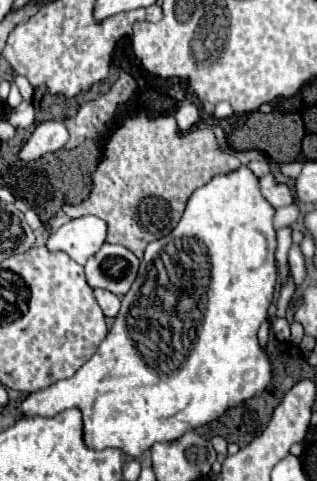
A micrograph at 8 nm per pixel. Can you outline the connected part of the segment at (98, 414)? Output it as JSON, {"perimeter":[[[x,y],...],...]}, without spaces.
{"perimeter":[[[240,167],[234,173],[216,175],[216,177],[212,177],[210,183],[196,189],[192,193],[192,197],[188,199],[186,211],[184,211],[178,227],[170,235],[166,235],[158,241],[152,241],[148,245],[148,249],[144,253],[144,259],[140,263],[138,277],[132,283],[130,291],[122,297],[122,309],[120,309],[110,333],[100,343],[96,355],[90,361],[86,361],[70,379],[56,381],[54,385],[46,387],[38,393],[32,393],[28,399],[24,399],[22,407],[20,407],[22,413],[24,415],[52,417],[52,415],[58,415],[64,409],[78,407],[82,411],[82,417],[84,417],[84,441],[90,449],[100,451],[100,449],[108,449],[108,447],[118,447],[130,457],[140,457],[154,443],[180,439],[186,431],[192,431],[200,425],[206,425],[206,423],[218,419],[226,409],[236,407],[238,403],[244,403],[246,399],[262,393],[268,387],[270,379],[272,379],[272,367],[270,367],[270,359],[268,359],[266,351],[258,343],[256,333],[258,333],[260,323],[268,317],[266,311],[272,303],[274,287],[276,287],[276,281],[278,281],[278,269],[276,269],[276,259],[274,259],[276,231],[274,231],[274,225],[272,225],[272,217],[274,217],[274,207],[268,205],[268,201],[264,201],[262,193],[260,193],[260,187],[258,187],[258,177],[248,167]]]}

